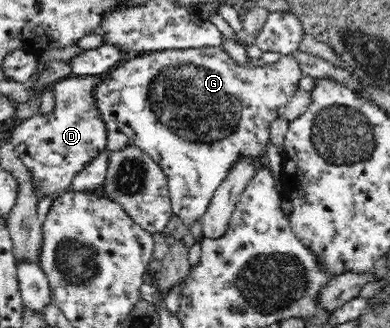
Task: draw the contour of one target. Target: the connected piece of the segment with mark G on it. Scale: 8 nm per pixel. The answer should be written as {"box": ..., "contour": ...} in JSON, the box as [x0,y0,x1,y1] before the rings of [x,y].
{"box":[96,46,304,228],"contour":[[[222,46],[219,47],[199,47],[191,49],[154,51],[148,53],[135,54],[130,60],[122,65],[115,67],[108,73],[101,75],[103,83],[96,89],[96,98],[98,99],[99,109],[103,119],[108,127],[108,147],[107,150],[119,149],[125,144],[136,143],[143,151],[146,151],[155,161],[161,164],[165,176],[168,178],[169,192],[171,201],[173,201],[173,212],[181,219],[183,224],[191,228],[196,221],[201,221],[205,215],[215,191],[227,179],[231,169],[233,169],[239,160],[249,160],[257,168],[267,165],[267,149],[269,149],[269,129],[271,123],[282,117],[284,109],[291,99],[291,95],[298,90],[299,80],[304,75],[299,70],[299,64],[291,56],[281,56],[280,60],[265,66],[251,65],[248,62],[238,63],[227,53]]]}

